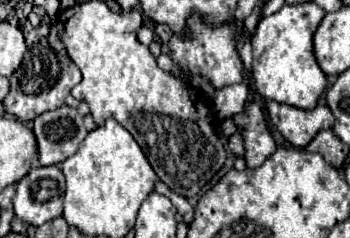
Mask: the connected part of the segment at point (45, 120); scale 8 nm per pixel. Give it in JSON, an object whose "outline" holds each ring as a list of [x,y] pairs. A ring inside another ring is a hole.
{"outline":[[[60,106],[34,118],[34,136],[38,146],[38,162],[42,166],[60,164],[72,156],[88,134],[76,108]]]}

